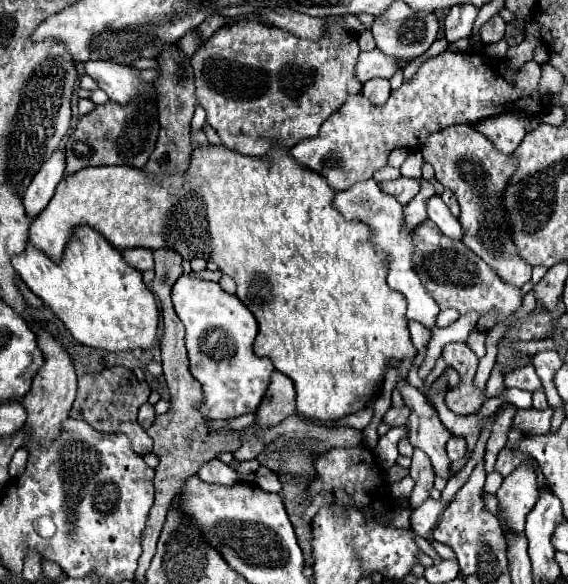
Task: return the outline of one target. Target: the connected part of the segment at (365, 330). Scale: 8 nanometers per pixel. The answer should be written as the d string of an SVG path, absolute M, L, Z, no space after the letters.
M210 145L210 147L198 147L192 153L190 169L184 173L184 177L166 177L166 181L162 181L162 185L154 185L154 181L150 181L150 177L146 177L146 173L142 173L142 169L126 169L122 165L120 167L86 167L74 175L66 175L58 183L50 205L30 223L28 241L32 245L36 245L36 249L46 253L50 259L54 259L54 263L58 263L62 259L64 247L70 239L70 233L74 233L74 229L78 225L88 225L90 229L94 229L102 237L106 237L106 241L112 243L118 251L136 249L136 247L154 251L158 247L168 247L168 249L178 249L178 253L184 259L206 257L208 261L214 261L224 275L230 275L236 281L238 299L254 313L254 317L258 321L258 335L252 345L254 353L258 353L258 357L268 357L278 371L282 371L284 375L288 375L292 379L294 389L296 389L296 411L302 417L318 419L318 421L344 419L344 417L364 409L368 399L376 397L376 393L384 381L386 369L398 361L414 359L416 347L412 345L410 333L408 333L406 299L398 291L392 291L386 285L386 263L374 253L374 245L370 245L370 237L366 239L366 225L358 225L358 221L346 223L346 219L340 217L340 213L330 205L330 197L334 197L334 191L326 185L326 179L318 177L318 173L314 173L310 169L302 169L302 165L298 165L294 161L294 157L290 157L288 149L274 147L274 149L270 149L270 153L266 157L252 159L246 155L238 155L226 147Z

